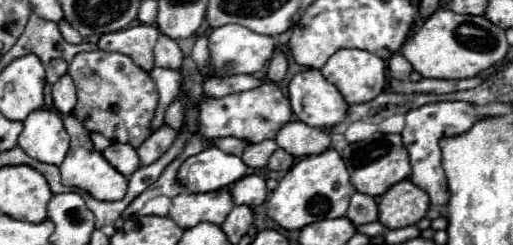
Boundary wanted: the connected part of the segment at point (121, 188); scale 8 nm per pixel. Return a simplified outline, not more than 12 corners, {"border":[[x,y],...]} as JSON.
{"border":[[65,115],[71,147],[63,185],[101,201],[119,201],[127,177],[93,147],[91,131]]}

